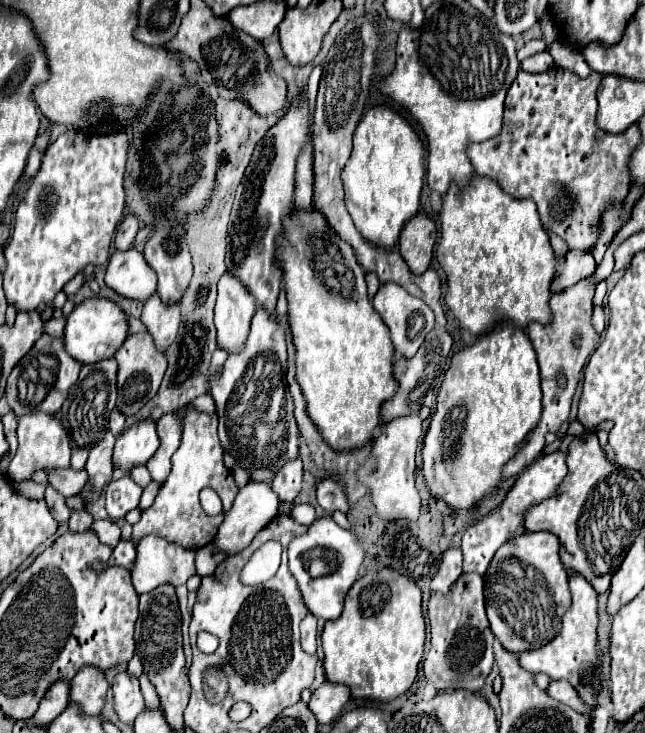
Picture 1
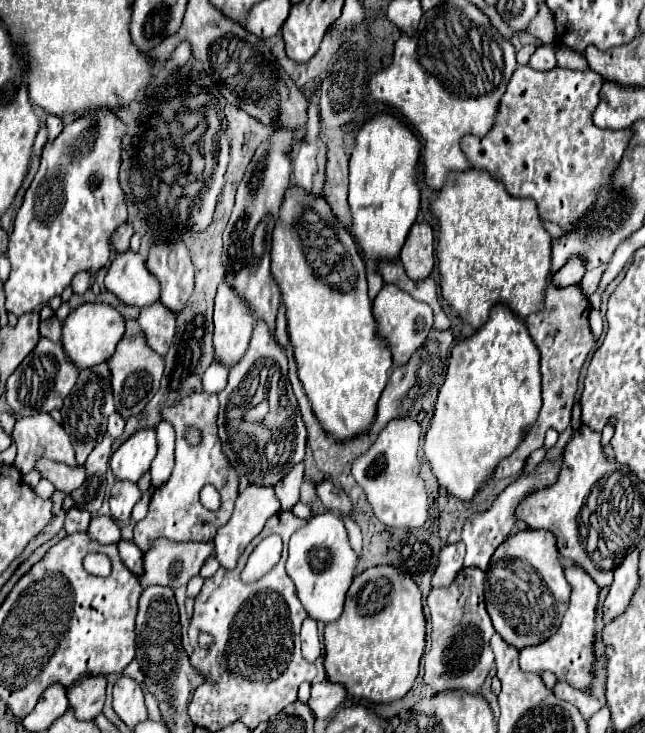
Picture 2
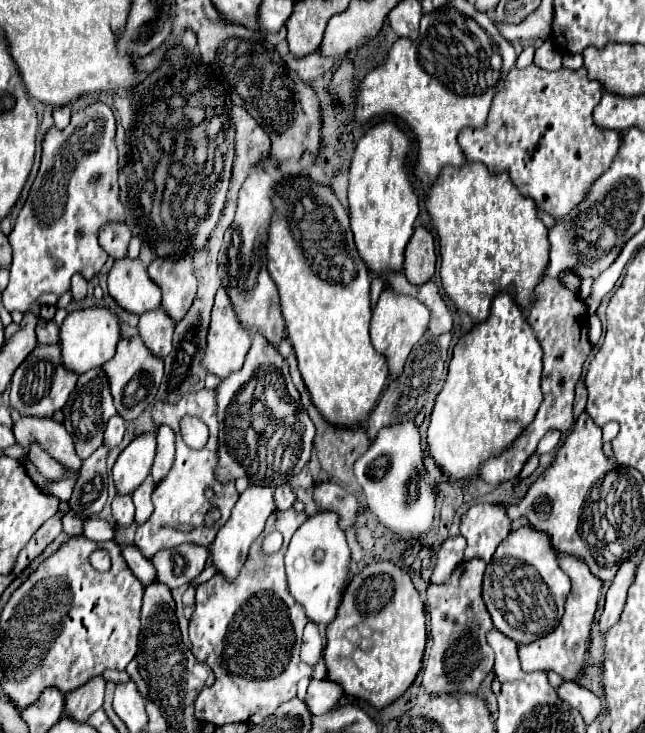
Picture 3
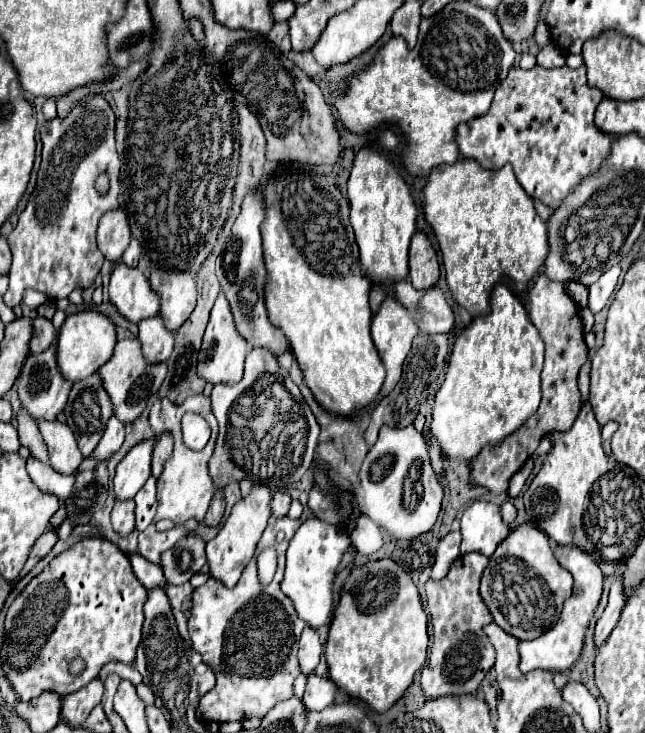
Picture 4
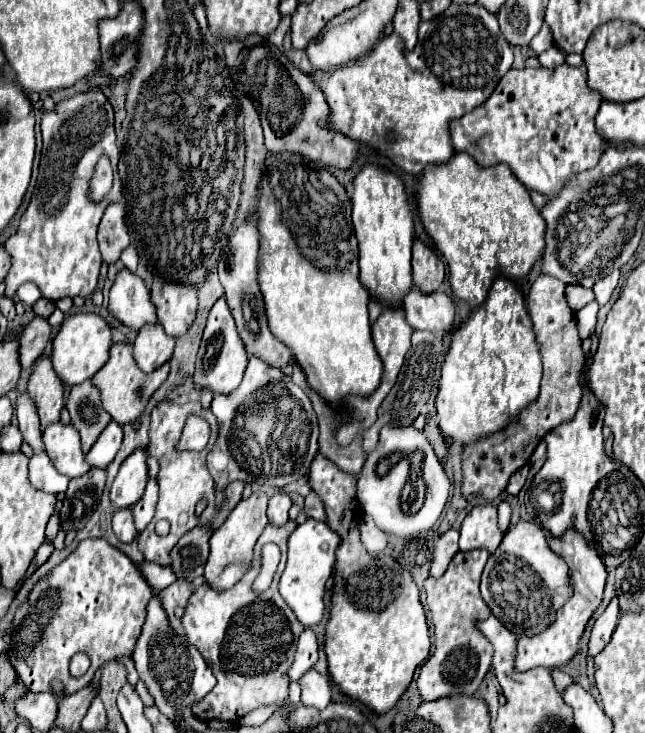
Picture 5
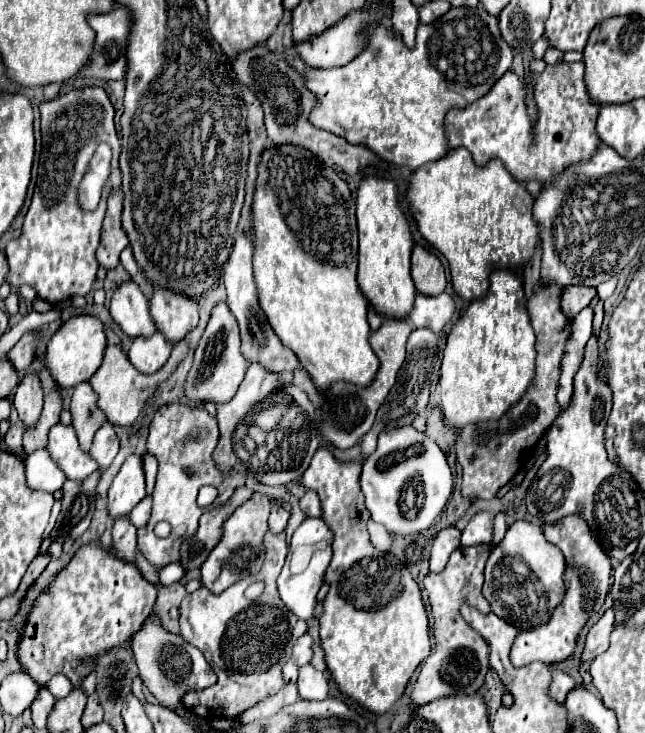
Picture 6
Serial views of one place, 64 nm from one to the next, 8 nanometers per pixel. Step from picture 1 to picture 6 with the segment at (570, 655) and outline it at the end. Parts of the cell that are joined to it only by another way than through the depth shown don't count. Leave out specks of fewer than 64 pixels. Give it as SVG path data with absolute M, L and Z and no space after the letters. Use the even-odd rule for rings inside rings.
M578 514L566 516L558 520L556 524L544 524L544 536L556 544L564 558L566 558L566 572L564 572L564 584L566 584L566 596L564 600L554 608L550 614L550 620L542 626L536 626L532 630L522 630L510 650L510 660L514 666L524 666L530 662L544 662L544 664L554 664L566 660L574 648L576 648L576 638L580 630L584 628L588 620L586 610L600 610L600 606L606 600L608 588L610 588L610 576L612 576L612 562L610 556L606 554L600 538L596 538L586 524L586 520Z

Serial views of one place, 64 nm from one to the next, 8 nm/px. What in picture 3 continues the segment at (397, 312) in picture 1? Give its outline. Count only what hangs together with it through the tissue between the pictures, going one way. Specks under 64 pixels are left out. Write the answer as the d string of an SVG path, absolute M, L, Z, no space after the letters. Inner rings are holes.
M386 288L372 312L372 324L370 324L370 336L372 336L372 344L374 348L386 358L388 362L388 370L390 370L390 380L396 380L402 370L404 370L404 362L410 354L410 350L414 348L414 344L426 334L428 330L428 320L430 320L430 312L424 304L420 304L418 300L412 300L408 296L396 296L392 292L392 288Z

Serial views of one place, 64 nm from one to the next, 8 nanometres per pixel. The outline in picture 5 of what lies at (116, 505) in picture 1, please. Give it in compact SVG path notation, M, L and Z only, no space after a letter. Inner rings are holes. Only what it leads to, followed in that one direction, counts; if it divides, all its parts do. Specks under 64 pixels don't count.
M128 508L128 510L120 510L120 512L114 514L112 528L114 528L116 538L118 538L120 542L124 542L124 544L130 544L130 542L136 538L138 530L134 528L134 520L132 520L130 508Z

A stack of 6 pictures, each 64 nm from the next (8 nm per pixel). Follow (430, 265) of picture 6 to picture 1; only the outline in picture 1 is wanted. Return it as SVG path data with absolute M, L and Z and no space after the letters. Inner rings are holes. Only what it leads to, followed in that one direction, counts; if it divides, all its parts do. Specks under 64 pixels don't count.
M418 214L404 226L400 236L400 254L412 274L424 274L430 268L436 242L436 226L426 214Z

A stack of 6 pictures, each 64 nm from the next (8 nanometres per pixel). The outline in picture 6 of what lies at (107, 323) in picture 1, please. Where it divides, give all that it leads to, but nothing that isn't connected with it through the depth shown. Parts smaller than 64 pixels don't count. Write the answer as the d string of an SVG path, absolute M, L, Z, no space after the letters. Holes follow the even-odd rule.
M74 316L68 322L64 322L60 330L50 338L46 346L46 368L50 370L50 376L60 388L74 388L76 384L90 380L90 376L102 364L104 348L104 324L94 316Z

